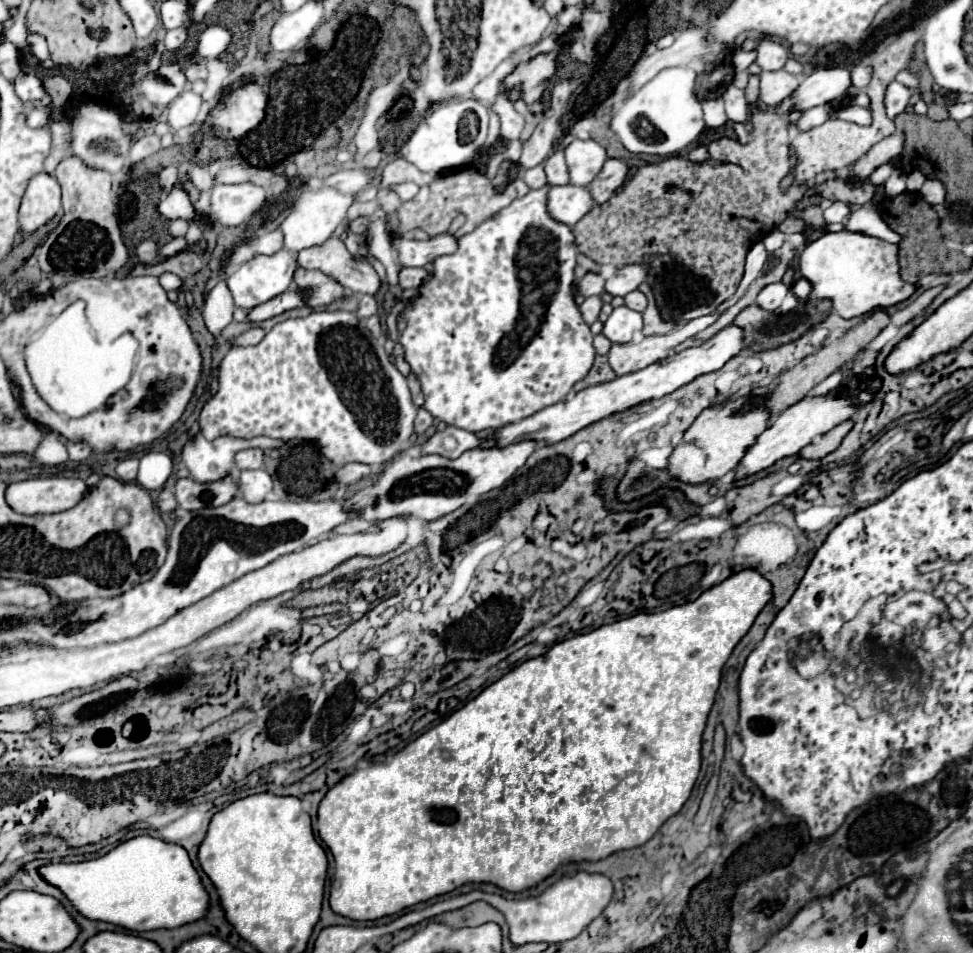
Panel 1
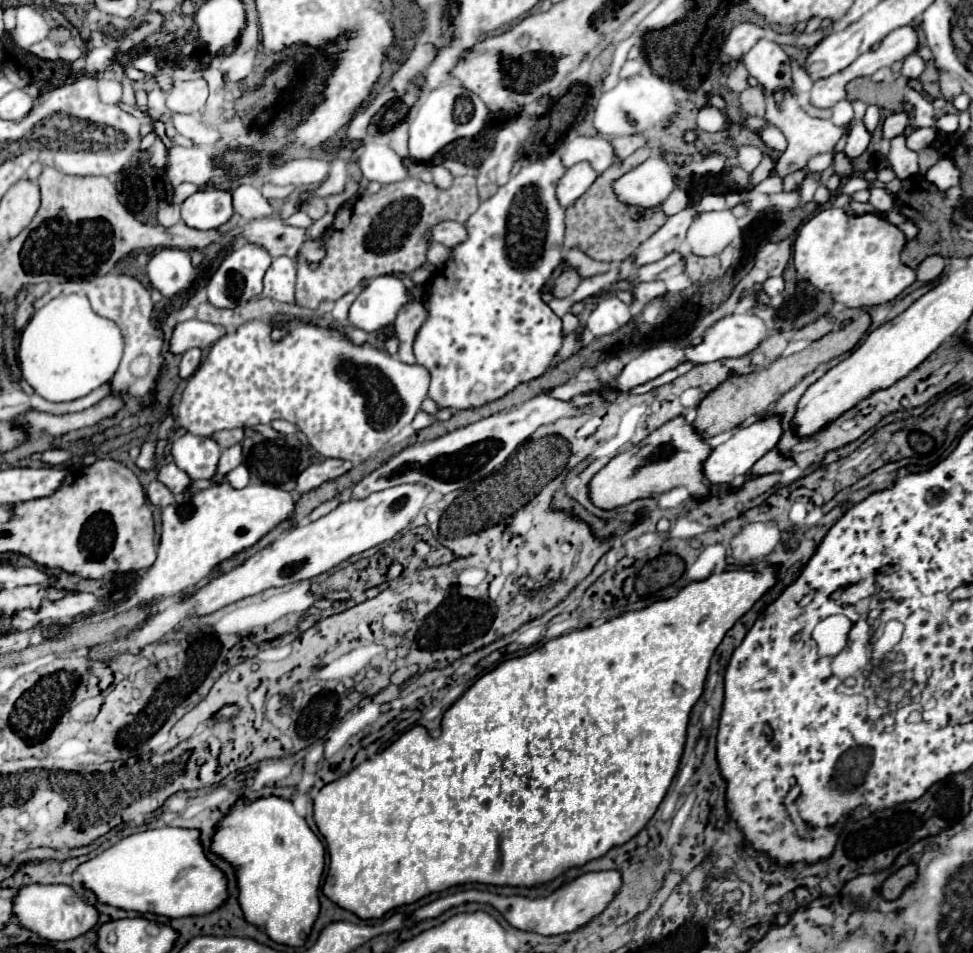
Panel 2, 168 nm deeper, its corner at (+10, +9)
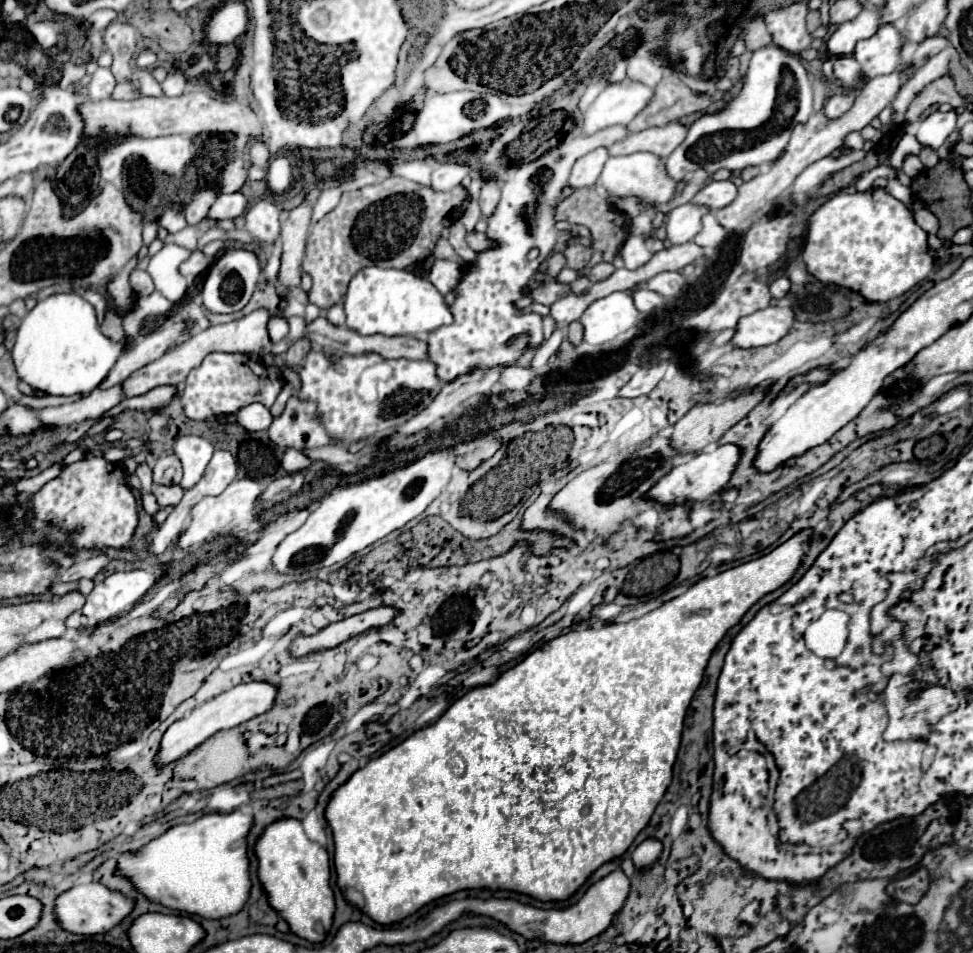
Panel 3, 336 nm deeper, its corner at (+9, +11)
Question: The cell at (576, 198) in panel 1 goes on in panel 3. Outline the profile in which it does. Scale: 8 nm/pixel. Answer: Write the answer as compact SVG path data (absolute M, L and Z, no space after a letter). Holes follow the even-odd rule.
M595 148L589 154L577 158L577 162L573 164L571 176L569 176L569 186L573 186L573 188L593 186L597 182L607 158L609 158L607 148Z

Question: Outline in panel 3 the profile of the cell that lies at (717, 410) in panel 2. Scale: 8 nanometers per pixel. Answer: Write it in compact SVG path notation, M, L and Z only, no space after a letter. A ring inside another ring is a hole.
M753 390L741 396L735 396L723 404L701 404L701 406L693 406L675 426L673 426L673 434L671 434L671 448L677 454L687 454L687 452L695 452L699 454L707 444L717 442L731 426L735 426L743 416L747 416L747 412L763 400L763 392Z

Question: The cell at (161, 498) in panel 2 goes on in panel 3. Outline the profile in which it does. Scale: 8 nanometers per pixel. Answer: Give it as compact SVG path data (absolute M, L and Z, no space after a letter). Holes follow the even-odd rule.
M153 486L153 494L157 498L157 504L163 506L175 506L183 498L183 488L181 486Z

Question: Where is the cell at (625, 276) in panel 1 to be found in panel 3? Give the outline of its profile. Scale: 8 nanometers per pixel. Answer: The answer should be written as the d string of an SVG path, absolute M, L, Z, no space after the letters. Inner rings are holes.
M711 180L705 188L693 198L693 204L705 204L711 210L725 208L737 196L737 186L731 180Z

